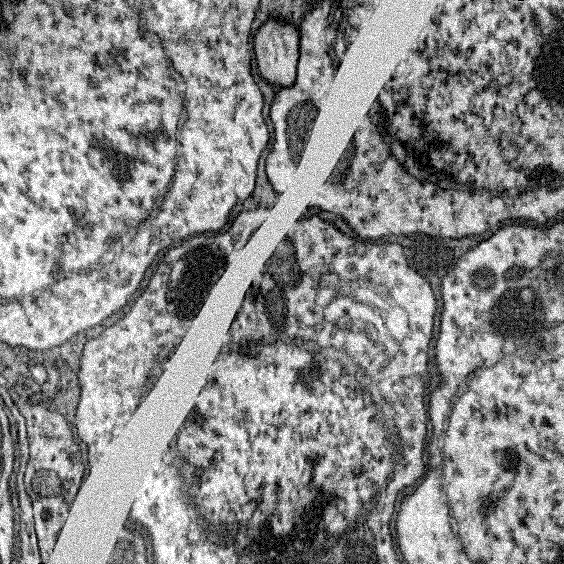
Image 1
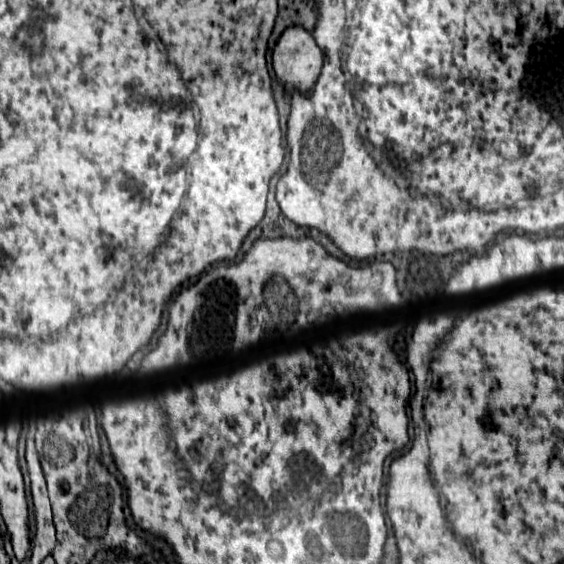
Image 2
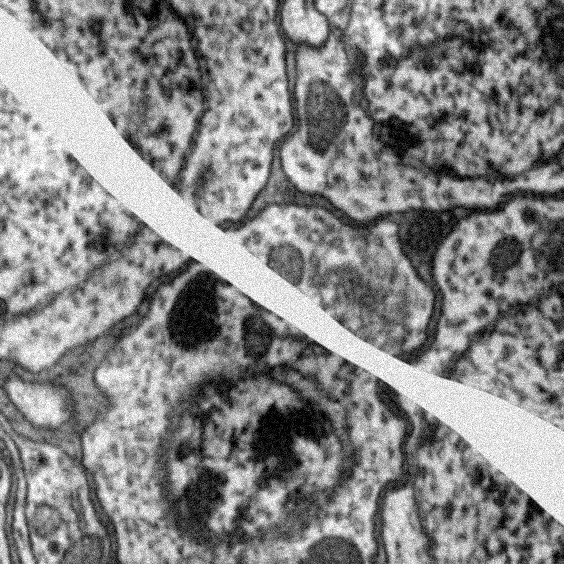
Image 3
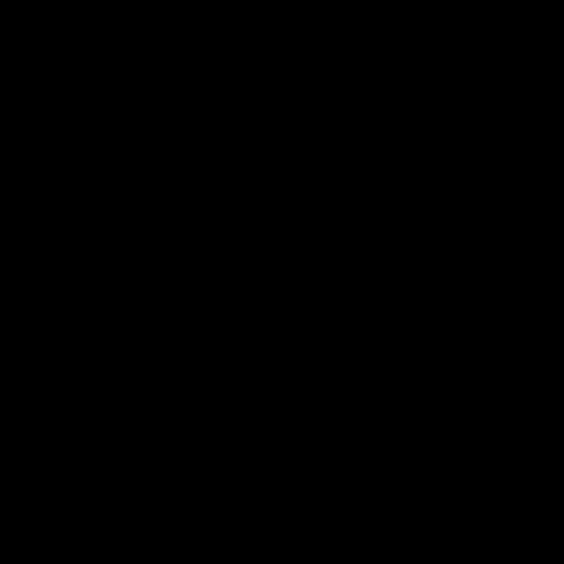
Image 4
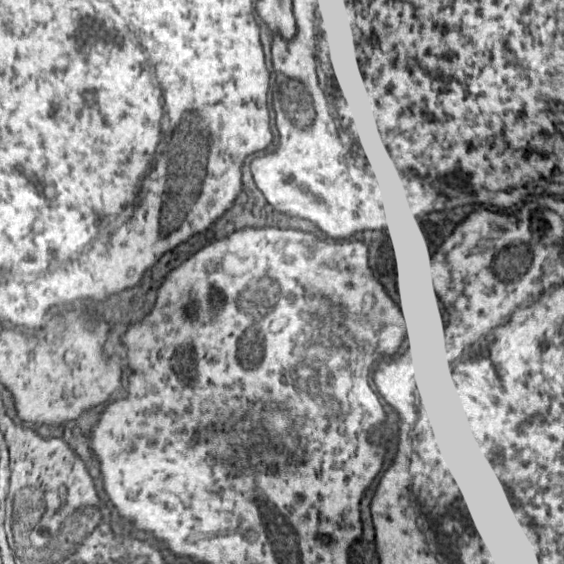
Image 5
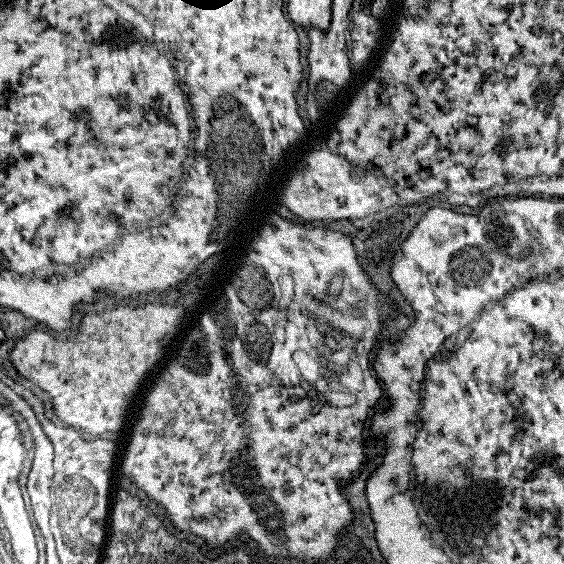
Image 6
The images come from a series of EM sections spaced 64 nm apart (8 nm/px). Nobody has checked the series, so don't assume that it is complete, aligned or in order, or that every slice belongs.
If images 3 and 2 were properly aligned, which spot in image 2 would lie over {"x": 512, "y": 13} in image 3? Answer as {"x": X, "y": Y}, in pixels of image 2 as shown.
{"x": 501, "y": 49}

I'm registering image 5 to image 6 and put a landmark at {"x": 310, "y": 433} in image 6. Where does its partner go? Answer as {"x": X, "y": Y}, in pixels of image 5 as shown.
{"x": 312, "y": 445}

